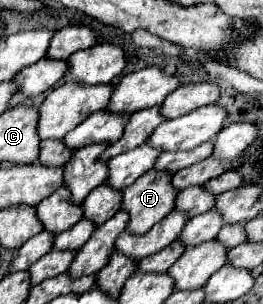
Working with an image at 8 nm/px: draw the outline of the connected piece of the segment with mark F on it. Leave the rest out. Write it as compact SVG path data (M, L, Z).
M147 171L121 193L121 211L129 213L127 233L143 235L173 211L177 191L169 187L171 173Z

